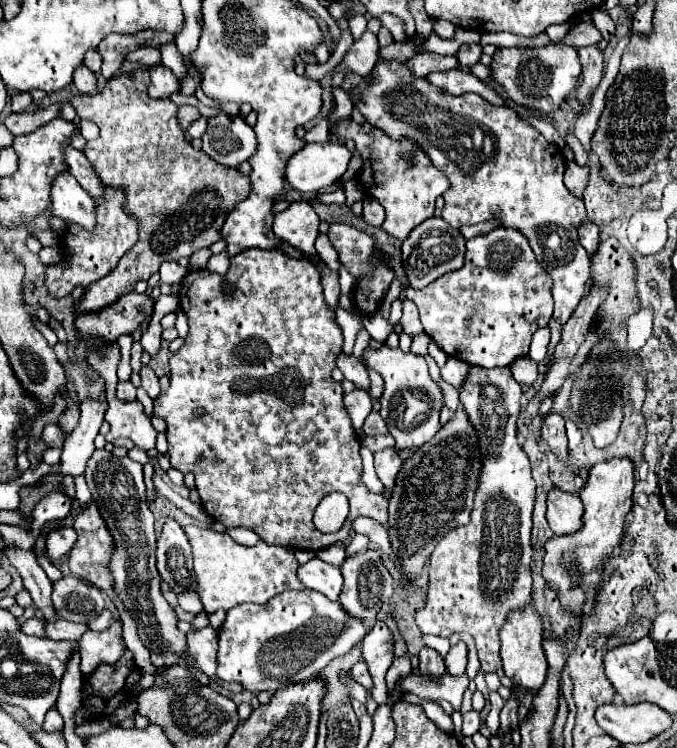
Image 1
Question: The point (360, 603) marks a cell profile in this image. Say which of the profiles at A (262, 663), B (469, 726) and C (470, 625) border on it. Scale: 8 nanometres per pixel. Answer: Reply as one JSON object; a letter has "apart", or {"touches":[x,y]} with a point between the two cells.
{"A":{"touches":[351,615]},"B":"apart","C":"apart"}

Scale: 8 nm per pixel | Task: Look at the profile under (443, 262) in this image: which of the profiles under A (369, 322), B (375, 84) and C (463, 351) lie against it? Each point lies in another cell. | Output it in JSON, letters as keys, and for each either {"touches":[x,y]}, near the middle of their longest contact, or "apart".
{"A":"apart","B":{"touches":[449,223]},"C":{"touches":[443,273]}}

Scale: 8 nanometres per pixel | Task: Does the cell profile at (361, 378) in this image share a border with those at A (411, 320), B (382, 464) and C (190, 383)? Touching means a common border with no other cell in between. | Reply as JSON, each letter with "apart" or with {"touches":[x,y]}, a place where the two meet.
{"A":"apart","B":"apart","C":{"touches":[336,358]}}

